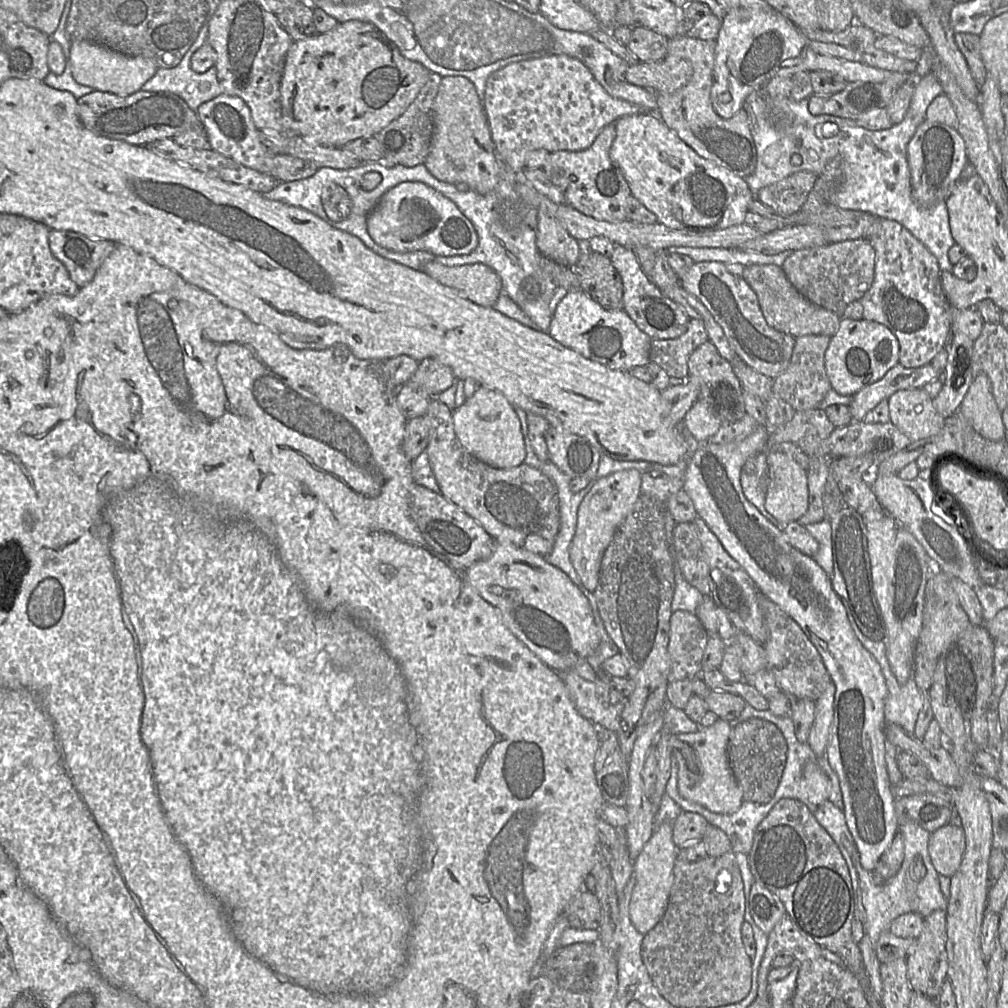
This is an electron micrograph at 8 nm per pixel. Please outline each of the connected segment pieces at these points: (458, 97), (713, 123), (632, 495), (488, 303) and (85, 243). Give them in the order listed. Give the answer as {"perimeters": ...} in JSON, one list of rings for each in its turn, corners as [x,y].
{"perimeters":[[[[463,76],[443,77],[432,105],[432,118],[433,135],[423,163],[426,169],[440,181],[466,183],[481,195],[492,192],[499,182],[499,158],[483,101],[474,84]]],[[[681,35],[669,39],[667,55],[689,61],[692,75],[678,90],[656,94],[658,117],[700,157],[727,169],[738,177],[750,176],[756,168],[757,154],[746,111],[741,109],[733,117],[724,119],[715,112],[711,103],[715,43],[710,40],[699,40],[691,35]]],[[[636,469],[617,471],[596,480],[581,501],[577,511],[575,533],[569,548],[570,560],[583,586],[593,592],[599,581],[604,552],[618,528],[636,503],[641,476]]],[[[429,261],[422,271],[482,307],[494,307],[499,295],[503,293],[500,277],[493,269],[481,263],[448,267]]],[[[50,230],[48,239],[52,254],[65,266],[72,281],[80,288],[92,281],[116,246],[113,241],[68,230]]]]}

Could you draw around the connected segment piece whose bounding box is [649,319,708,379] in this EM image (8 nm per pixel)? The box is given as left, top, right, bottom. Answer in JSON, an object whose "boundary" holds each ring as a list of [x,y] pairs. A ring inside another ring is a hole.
{"boundary":[[[690,319],[687,330],[678,338],[651,341],[650,361],[659,365],[669,377],[686,378],[690,355],[706,341],[708,335],[703,323]]]}

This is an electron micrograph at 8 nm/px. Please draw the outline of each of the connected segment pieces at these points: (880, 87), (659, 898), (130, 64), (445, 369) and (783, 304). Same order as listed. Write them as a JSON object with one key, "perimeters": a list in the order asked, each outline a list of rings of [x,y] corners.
{"perimeters":[[[[894,72],[884,82],[873,83],[855,81],[848,82],[845,88],[832,95],[812,95],[808,99],[808,110],[813,115],[832,115],[836,117],[854,120],[861,114],[876,108],[887,106],[896,90],[906,83],[909,74]]],[[[664,822],[655,829],[652,837],[633,861],[635,886],[629,904],[629,915],[632,925],[642,935],[656,926],[668,905],[674,880],[673,868],[680,849],[674,844],[672,835],[673,822]]],[[[89,41],[71,42],[68,60],[72,77],[77,83],[97,91],[113,93],[122,97],[141,90],[142,86],[159,69],[155,62],[149,58],[127,56]]],[[[424,358],[409,380],[430,396],[436,397],[447,390],[457,379],[450,367],[435,358]]],[[[773,264],[745,266],[742,277],[755,292],[763,317],[771,328],[794,338],[805,335],[832,337],[837,332],[842,317],[804,298],[788,281],[781,267]]]]}

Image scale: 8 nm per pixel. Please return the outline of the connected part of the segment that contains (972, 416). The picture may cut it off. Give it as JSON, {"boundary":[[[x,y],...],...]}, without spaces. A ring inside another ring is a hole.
{"boundary":[[[979,373],[973,379],[958,412],[983,438],[992,441],[1004,440],[1006,428],[1002,411],[992,395],[991,383],[985,373]]]}

